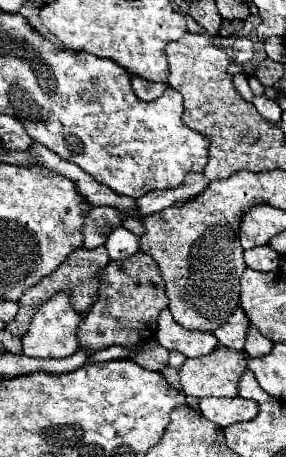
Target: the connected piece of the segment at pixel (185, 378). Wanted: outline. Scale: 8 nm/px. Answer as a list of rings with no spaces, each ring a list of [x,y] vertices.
[[[217,346],[207,356],[185,360],[185,364],[179,368],[179,378],[181,378],[181,384],[183,384],[183,394],[187,394],[187,396],[195,396],[195,398],[207,398],[207,396],[235,398],[239,378],[245,370],[247,370],[247,354],[243,350],[231,350],[231,348]]]

